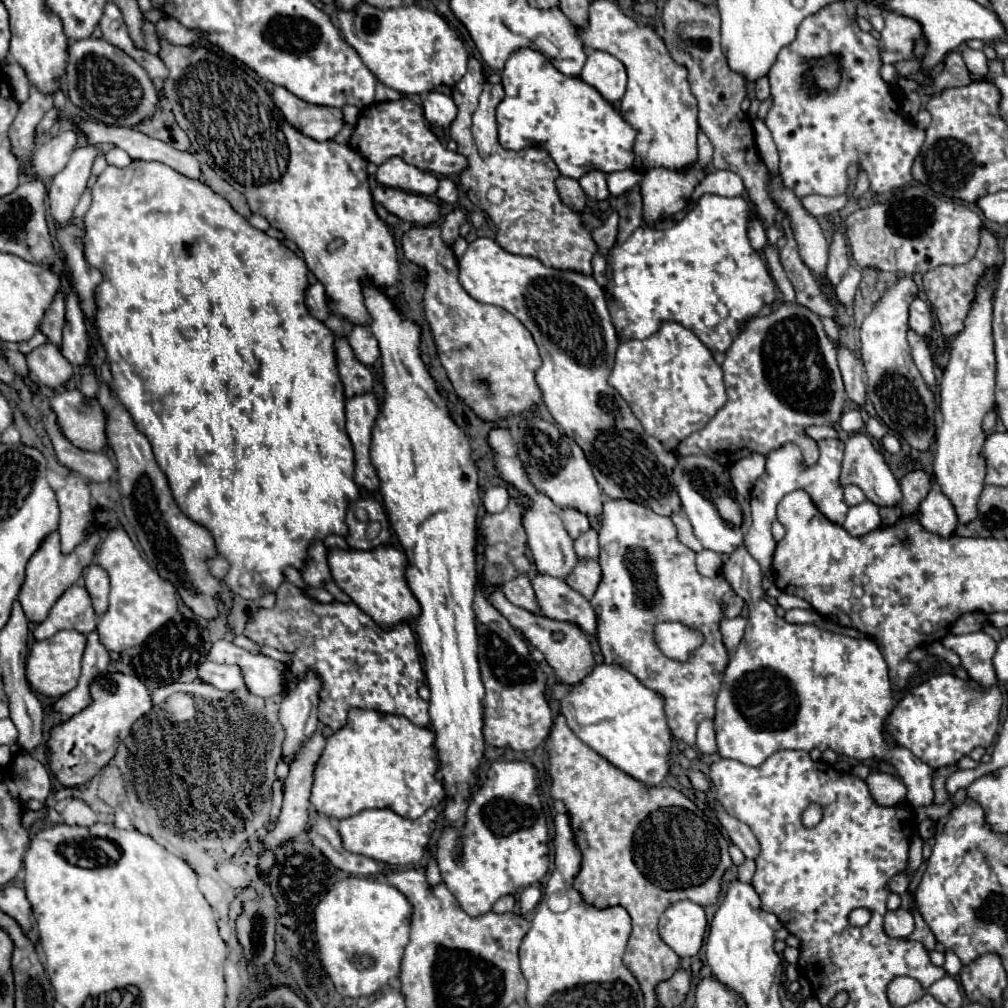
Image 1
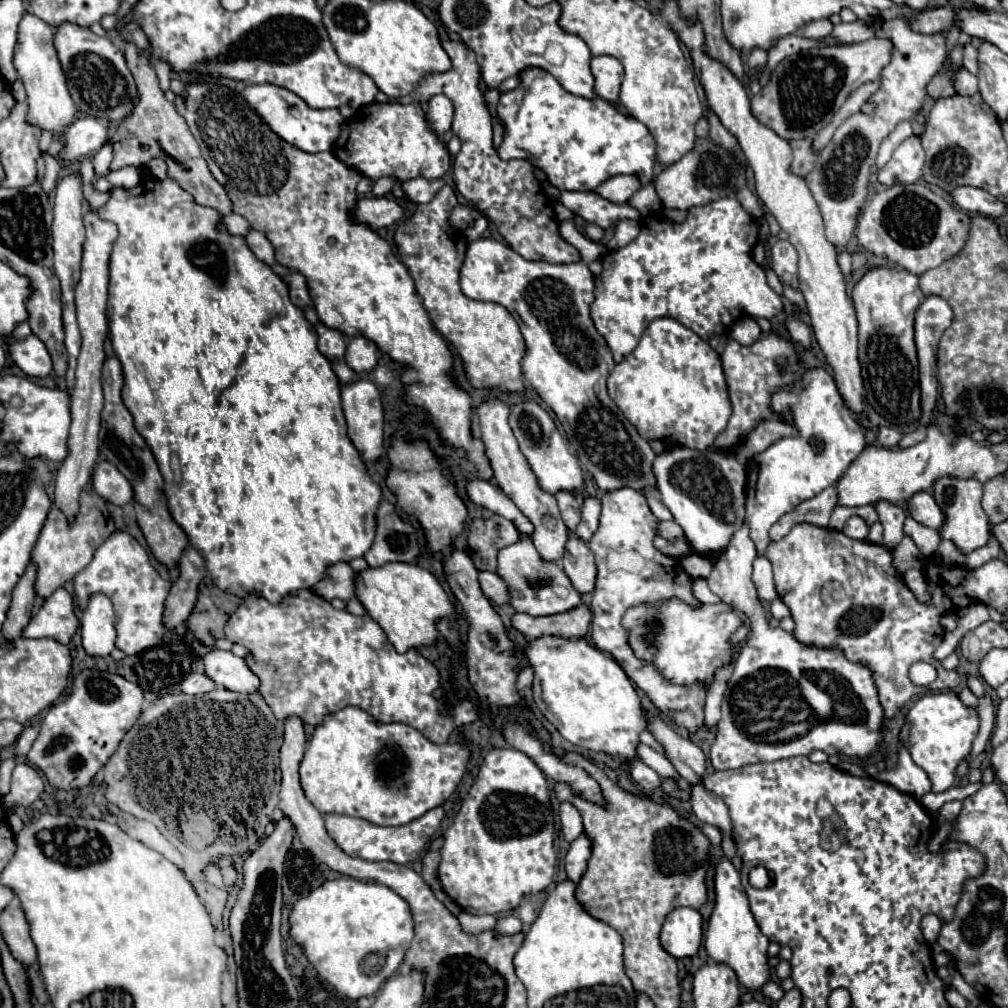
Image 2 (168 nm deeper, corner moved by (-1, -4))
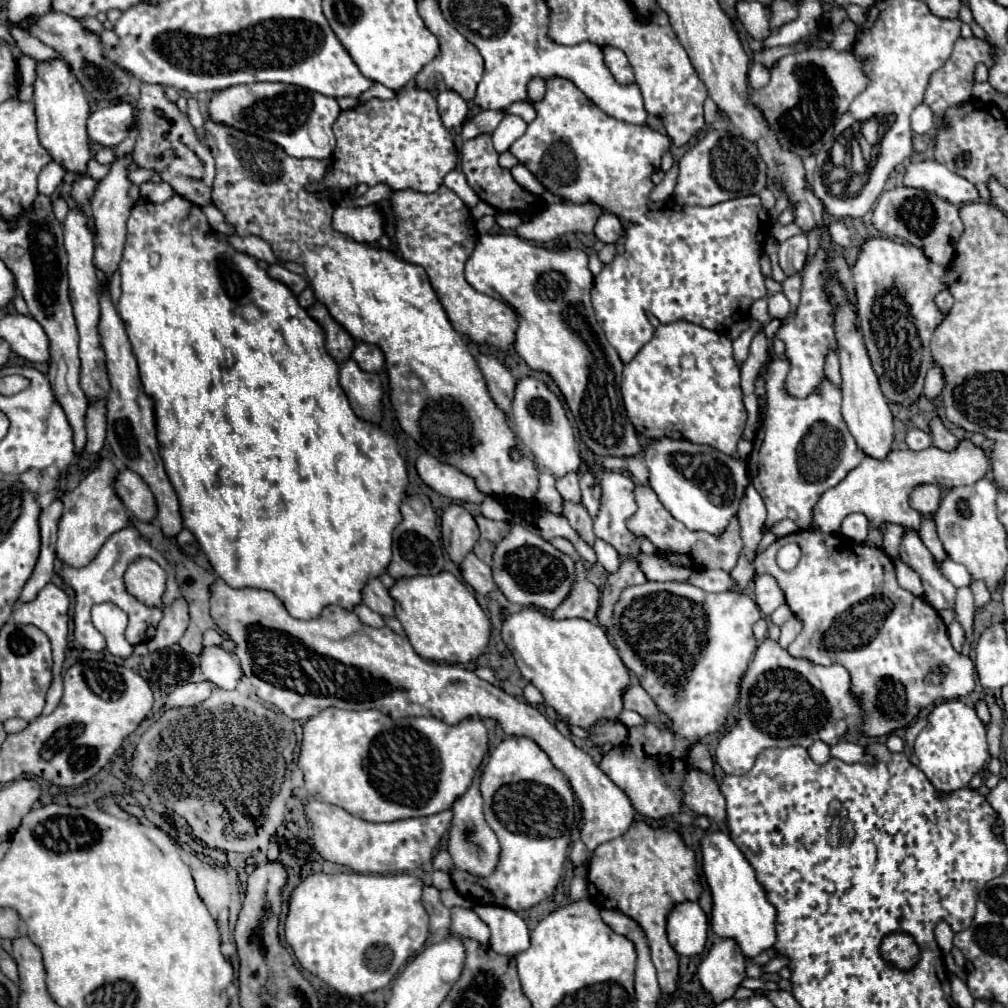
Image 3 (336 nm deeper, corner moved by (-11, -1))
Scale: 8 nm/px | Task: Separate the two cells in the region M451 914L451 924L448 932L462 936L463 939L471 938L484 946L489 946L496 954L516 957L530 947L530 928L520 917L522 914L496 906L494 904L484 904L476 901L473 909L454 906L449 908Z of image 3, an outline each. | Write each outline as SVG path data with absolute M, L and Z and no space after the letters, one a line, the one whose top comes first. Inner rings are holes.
M476 901L473 909L490 928L488 946L496 954L516 957L530 947L531 926L526 926L526 922L520 918L524 917L522 914L482 901Z
M454 906L449 908L451 924L448 932L462 936L463 939L471 938L484 946L489 945L491 936L490 928L480 920L474 909Z

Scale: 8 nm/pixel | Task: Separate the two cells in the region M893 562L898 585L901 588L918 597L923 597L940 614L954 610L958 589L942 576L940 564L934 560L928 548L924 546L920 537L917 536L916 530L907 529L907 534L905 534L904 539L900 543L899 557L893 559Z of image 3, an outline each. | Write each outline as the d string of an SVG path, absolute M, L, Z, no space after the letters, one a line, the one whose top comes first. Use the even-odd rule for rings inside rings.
M907 529L900 543L898 559L920 576L924 587L923 599L934 610L940 614L954 610L958 589L942 576L940 564L924 546L916 530Z
M893 559L895 572L897 575L898 585L904 590L908 590L911 594L915 594L918 597L923 597L924 587L920 576L918 576L915 570L903 564L900 559Z

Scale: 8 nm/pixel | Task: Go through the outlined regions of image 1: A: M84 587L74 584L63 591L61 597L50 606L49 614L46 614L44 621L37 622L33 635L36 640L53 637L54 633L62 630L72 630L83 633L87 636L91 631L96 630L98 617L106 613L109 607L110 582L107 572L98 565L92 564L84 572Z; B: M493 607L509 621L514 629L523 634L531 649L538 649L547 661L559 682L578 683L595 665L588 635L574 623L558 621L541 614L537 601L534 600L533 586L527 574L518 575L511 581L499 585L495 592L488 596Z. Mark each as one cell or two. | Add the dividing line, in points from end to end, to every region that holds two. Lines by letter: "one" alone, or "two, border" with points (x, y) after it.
A: two, border (84, 587), (90, 596), (91, 606), (97, 618)
B: two, border (497, 588), (509, 601), (540, 614)

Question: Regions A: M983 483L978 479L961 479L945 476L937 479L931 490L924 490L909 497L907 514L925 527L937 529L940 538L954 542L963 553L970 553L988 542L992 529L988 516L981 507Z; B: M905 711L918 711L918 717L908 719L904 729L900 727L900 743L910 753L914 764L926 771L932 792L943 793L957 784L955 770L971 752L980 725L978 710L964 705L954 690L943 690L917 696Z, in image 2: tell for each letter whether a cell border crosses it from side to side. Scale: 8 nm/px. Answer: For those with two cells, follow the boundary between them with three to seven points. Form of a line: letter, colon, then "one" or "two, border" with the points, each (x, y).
A: two, border (931, 489), (933, 499), (945, 515), (945, 519), (938, 530)
B: one

